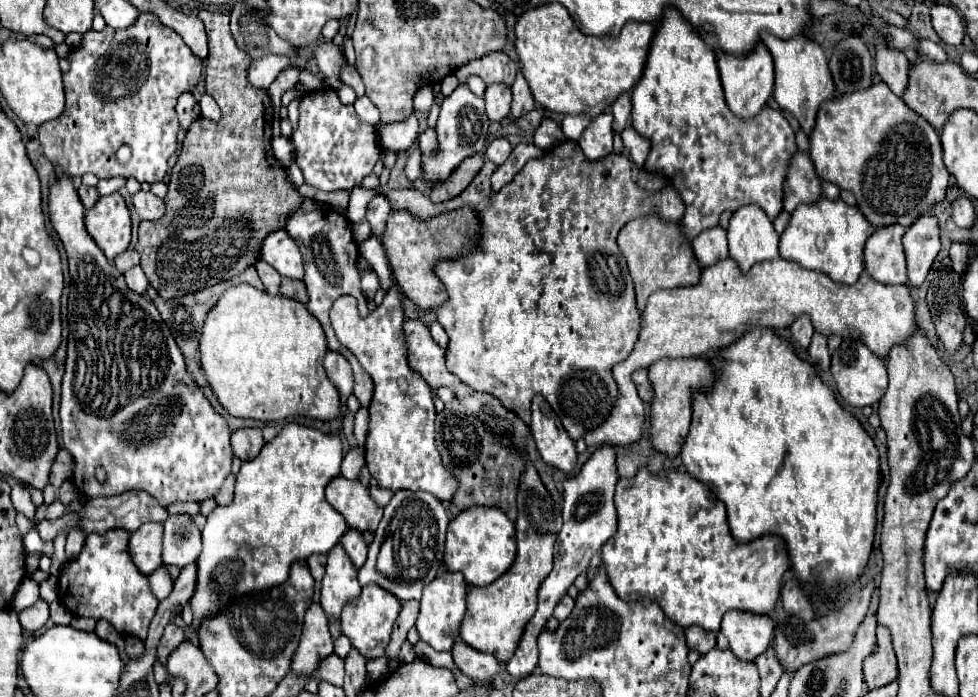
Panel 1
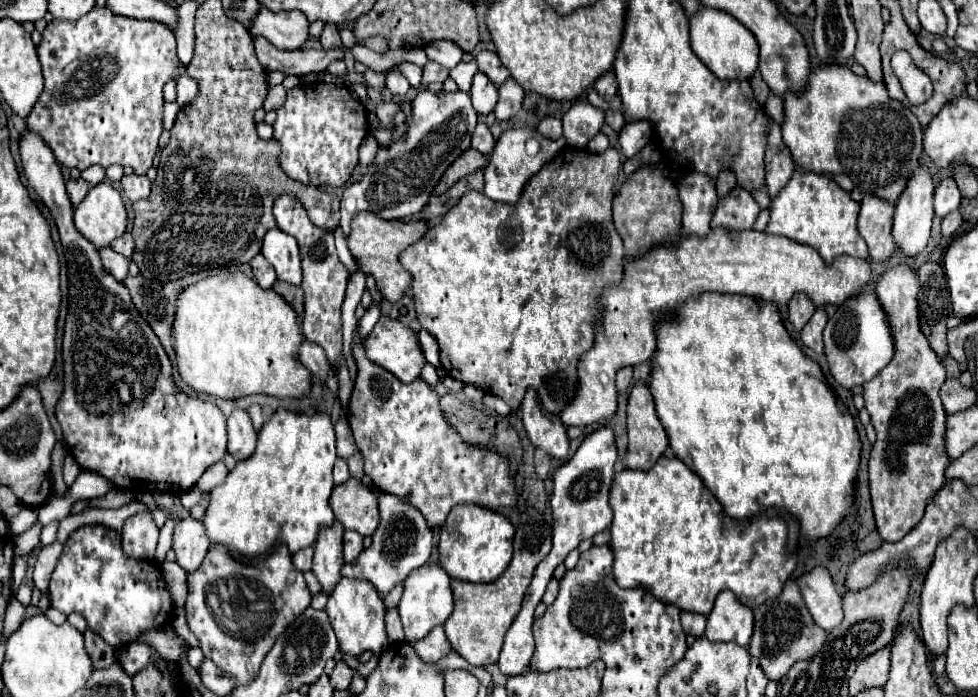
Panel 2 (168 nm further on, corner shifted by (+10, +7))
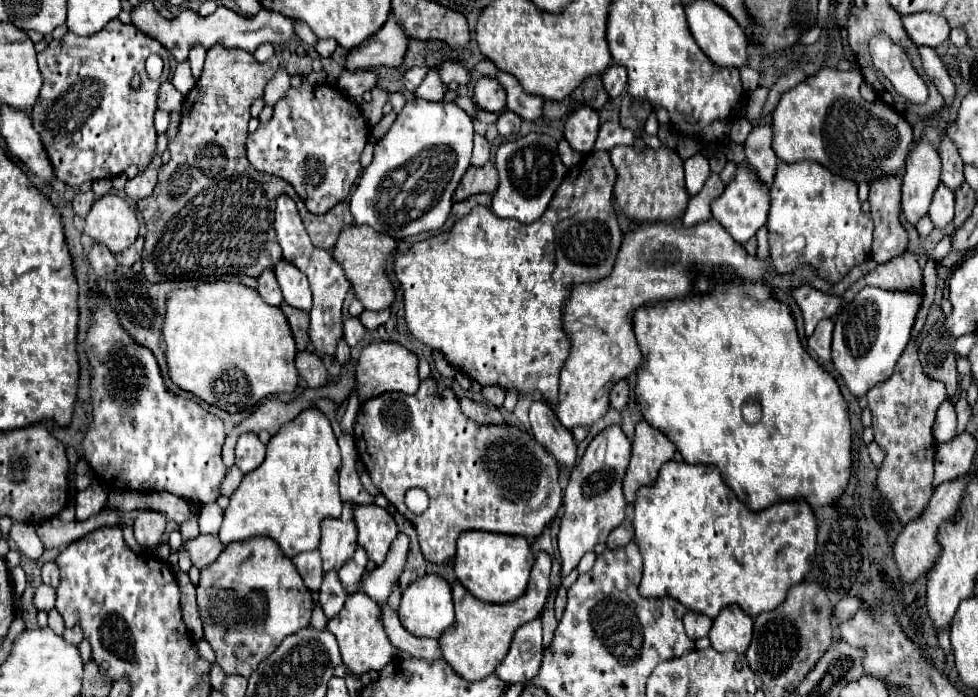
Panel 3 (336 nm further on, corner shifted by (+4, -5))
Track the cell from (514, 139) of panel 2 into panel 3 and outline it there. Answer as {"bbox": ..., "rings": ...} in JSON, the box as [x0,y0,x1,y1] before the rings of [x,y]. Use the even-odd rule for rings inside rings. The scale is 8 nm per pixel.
{"bbox":[491,132,567,224],"rings":[[[529,132],[519,140],[501,144],[495,154],[495,166],[499,172],[499,188],[493,194],[491,210],[499,218],[513,218],[525,224],[535,222],[547,210],[555,190],[567,174],[567,168],[563,166],[557,152],[557,140],[547,134],[535,132]]]}

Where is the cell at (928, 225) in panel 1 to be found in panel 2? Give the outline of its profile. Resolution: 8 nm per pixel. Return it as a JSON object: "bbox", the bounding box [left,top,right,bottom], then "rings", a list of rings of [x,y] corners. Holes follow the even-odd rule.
{"bbox":[893,168,933,258],"rings":[[[925,168],[915,170],[911,180],[907,182],[907,188],[903,190],[901,198],[895,202],[895,216],[893,216],[893,240],[897,248],[907,256],[915,258],[917,254],[925,252],[929,238],[931,238],[931,220],[933,220],[933,182],[931,174]]]}

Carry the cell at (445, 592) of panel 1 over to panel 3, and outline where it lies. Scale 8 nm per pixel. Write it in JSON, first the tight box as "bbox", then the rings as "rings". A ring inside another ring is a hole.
{"bbox":[399,574,455,638],"rings":[[[425,574],[413,580],[401,596],[399,620],[403,622],[403,628],[417,638],[439,638],[453,624],[453,618],[455,614],[453,614],[451,586],[447,584],[445,578],[437,574]]]}

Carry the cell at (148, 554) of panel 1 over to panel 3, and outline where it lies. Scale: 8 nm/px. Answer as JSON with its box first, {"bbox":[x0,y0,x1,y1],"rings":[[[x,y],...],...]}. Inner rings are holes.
{"bbox":[135,510,167,550],"rings":[[[145,510],[135,518],[135,538],[139,542],[139,546],[143,546],[145,550],[149,550],[151,546],[155,546],[167,526],[167,518],[161,512],[153,512],[153,510]]]}

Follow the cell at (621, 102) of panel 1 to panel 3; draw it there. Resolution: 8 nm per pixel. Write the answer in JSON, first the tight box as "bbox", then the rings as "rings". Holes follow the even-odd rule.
{"bbox":[603,64,627,98],"rings":[[[611,64],[603,72],[603,86],[611,98],[617,98],[619,94],[623,94],[623,90],[627,86],[627,70],[623,70],[623,66]]]}

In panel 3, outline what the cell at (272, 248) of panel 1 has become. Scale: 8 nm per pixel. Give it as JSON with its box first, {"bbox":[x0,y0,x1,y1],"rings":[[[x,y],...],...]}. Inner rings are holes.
{"bbox":[275,260,311,312],"rings":[[[281,260],[275,266],[275,276],[281,286],[285,302],[291,304],[293,308],[309,312],[311,310],[311,288],[309,288],[307,276],[299,268],[291,266],[291,262],[285,262],[285,260]]]}

